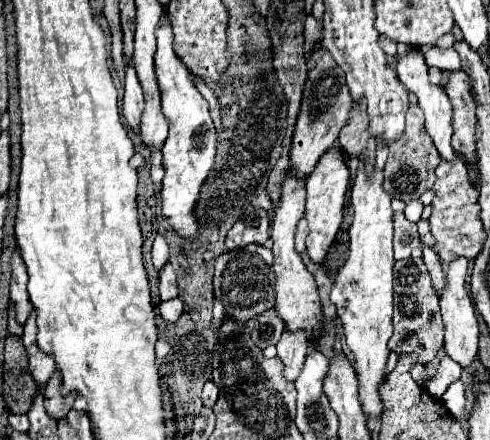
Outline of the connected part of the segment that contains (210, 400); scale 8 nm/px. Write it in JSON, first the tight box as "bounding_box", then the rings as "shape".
{"bounding_box":[203,381,219,407],"shape":[[[207,381],[205,387],[203,387],[203,405],[205,407],[213,407],[215,401],[217,401],[217,397],[219,397],[219,389],[215,387],[213,381]]]}

